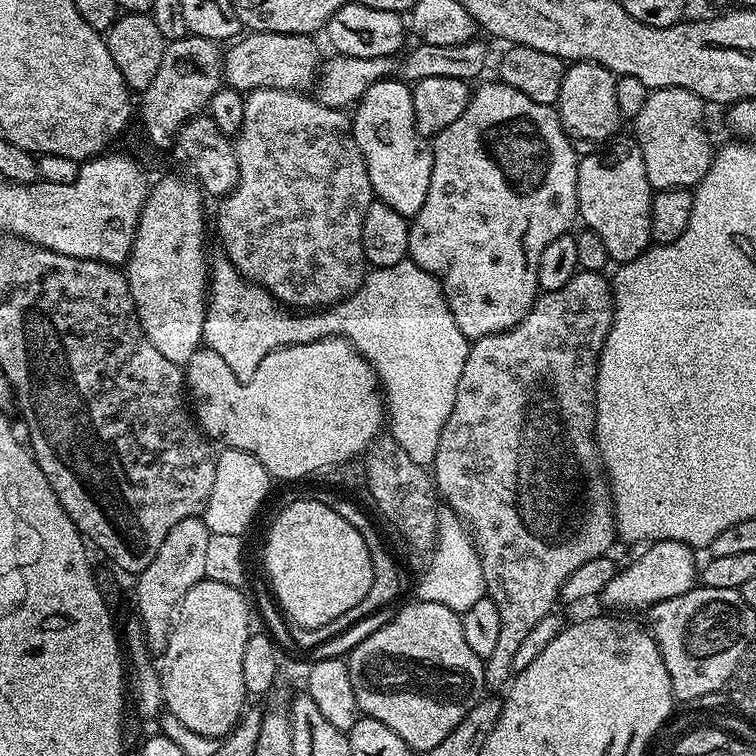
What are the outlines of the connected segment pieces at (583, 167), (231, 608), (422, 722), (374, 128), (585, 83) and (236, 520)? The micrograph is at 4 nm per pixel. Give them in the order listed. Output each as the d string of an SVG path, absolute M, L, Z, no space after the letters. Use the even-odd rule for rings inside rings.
M634 142L613 143L605 152L581 155L576 166L576 210L583 227L598 234L608 251L609 261L617 265L638 258L652 244L650 206L652 184L646 178L642 150Z
M202 579L186 594L180 603L178 615L175 617L170 634L170 642L166 646L162 663L159 665L160 685L164 691L164 707L167 711L190 726L203 736L223 738L231 732L246 711L246 693L242 682L242 650L246 646L250 629L253 627L252 616L248 613L250 600L239 587L226 585L210 579Z
M413 599L411 603L405 608L397 607L396 617L377 632L370 633L346 656L346 663L361 713L390 726L402 742L410 745L413 753L427 754L446 738L446 734L450 734L450 730L454 730L454 726L458 726L458 722L462 722L462 718L466 718L466 714L470 714L476 703L484 699L484 661L466 643L457 613L446 606L438 606L438 602Z
M399 78L379 80L362 94L354 111L351 133L358 150L362 150L373 197L390 206L390 210L398 210L398 214L416 216L422 210L422 202L426 202L426 190L430 190L432 150L416 129L412 88Z
M577 60L564 69L562 90L555 102L555 109L560 114L560 123L564 125L569 137L580 140L611 141L620 128L622 117L618 110L618 90L616 76L610 70L598 66L589 60Z
M224 450L217 455L214 489L202 513L210 534L232 534L241 537L251 524L269 490L272 477L253 455Z

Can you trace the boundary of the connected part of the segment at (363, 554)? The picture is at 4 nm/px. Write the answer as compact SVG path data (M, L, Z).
M318 498L296 500L277 514L264 544L264 568L268 571L266 580L280 611L298 628L321 628L334 622L334 618L346 614L346 610L358 606L358 602L366 598L372 581L370 550L366 542L362 542L362 534Z

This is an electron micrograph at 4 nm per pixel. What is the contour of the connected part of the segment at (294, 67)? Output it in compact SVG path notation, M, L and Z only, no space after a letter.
M249 31L231 43L224 52L223 79L227 87L237 88L245 94L255 88L311 89L317 83L322 67L320 48L312 40L315 39L311 35Z

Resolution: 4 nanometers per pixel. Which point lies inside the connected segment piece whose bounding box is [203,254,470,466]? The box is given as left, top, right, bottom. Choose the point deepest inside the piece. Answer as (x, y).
(399, 319)

